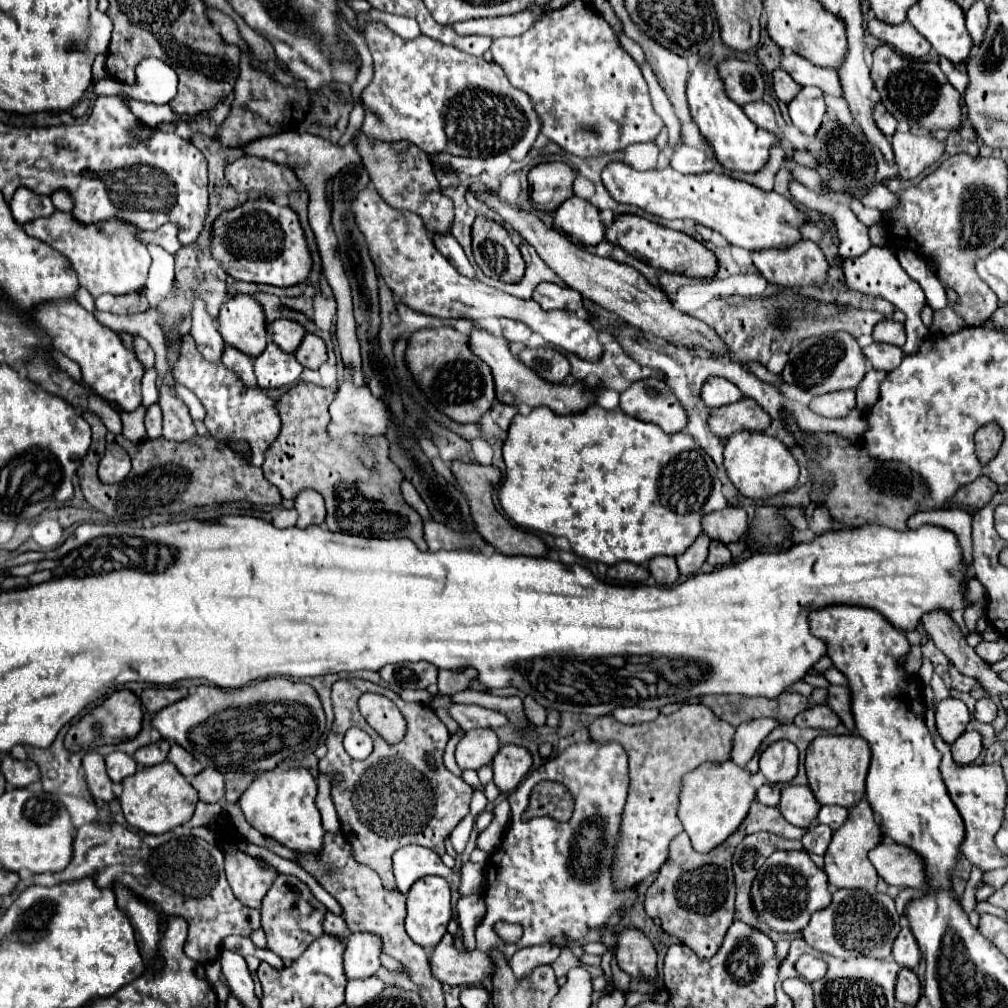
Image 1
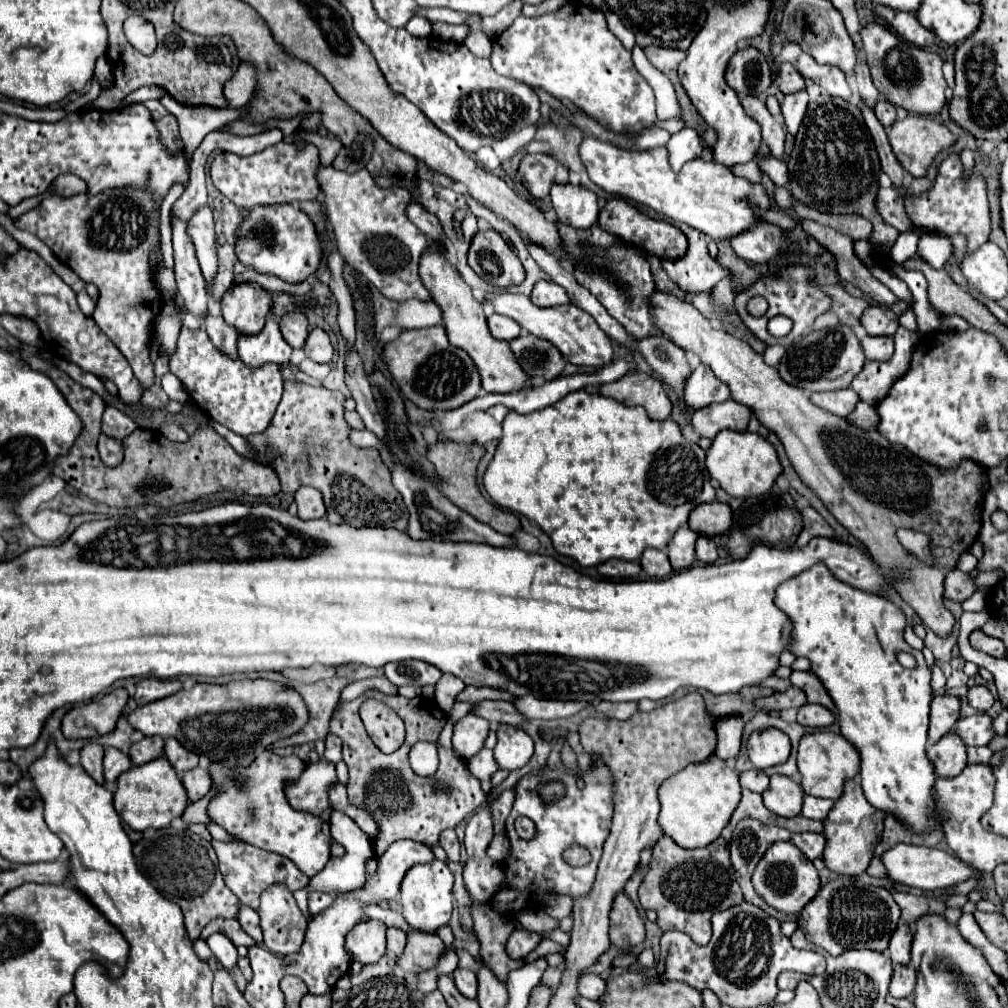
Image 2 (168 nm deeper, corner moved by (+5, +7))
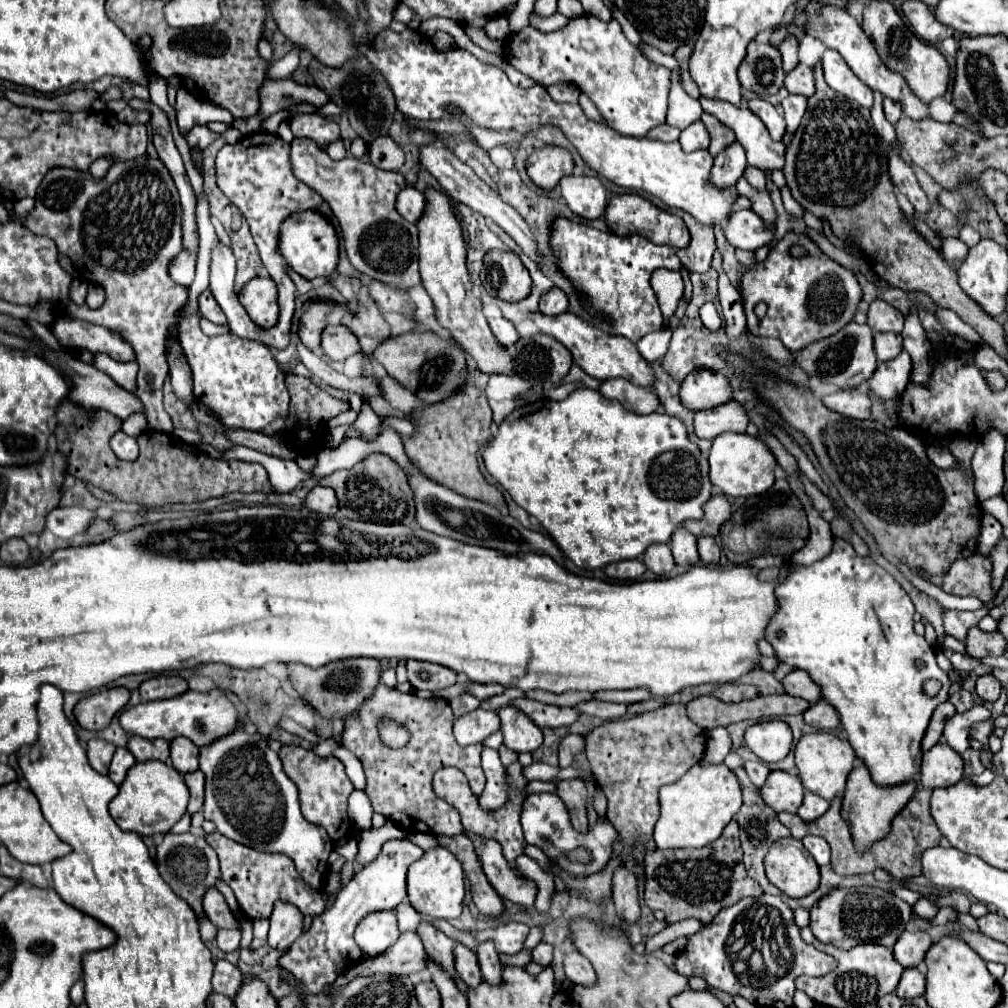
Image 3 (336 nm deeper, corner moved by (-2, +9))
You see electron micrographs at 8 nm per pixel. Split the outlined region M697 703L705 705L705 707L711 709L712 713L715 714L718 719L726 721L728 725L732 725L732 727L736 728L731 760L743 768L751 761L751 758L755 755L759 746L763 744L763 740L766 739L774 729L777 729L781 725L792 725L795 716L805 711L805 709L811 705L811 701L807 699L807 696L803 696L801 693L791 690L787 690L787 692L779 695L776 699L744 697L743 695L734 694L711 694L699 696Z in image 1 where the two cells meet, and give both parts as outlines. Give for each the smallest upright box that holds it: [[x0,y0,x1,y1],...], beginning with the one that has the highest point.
[[697,690,811,728],[731,718,781,768]]

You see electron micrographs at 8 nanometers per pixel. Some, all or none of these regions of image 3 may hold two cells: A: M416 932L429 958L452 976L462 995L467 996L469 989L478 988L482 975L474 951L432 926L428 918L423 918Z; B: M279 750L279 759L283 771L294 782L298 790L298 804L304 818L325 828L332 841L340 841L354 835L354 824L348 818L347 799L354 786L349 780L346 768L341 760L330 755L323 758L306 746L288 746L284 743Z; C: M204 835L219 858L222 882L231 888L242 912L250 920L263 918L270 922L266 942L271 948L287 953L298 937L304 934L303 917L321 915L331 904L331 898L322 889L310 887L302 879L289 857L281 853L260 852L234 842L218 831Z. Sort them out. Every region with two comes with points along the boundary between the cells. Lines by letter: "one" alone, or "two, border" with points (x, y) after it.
A: two, border (458, 943), (453, 948), (453, 966), (457, 974), (470, 988)
B: one
C: two, border (304, 915), (292, 903), (279, 899), (272, 906), (268, 919)

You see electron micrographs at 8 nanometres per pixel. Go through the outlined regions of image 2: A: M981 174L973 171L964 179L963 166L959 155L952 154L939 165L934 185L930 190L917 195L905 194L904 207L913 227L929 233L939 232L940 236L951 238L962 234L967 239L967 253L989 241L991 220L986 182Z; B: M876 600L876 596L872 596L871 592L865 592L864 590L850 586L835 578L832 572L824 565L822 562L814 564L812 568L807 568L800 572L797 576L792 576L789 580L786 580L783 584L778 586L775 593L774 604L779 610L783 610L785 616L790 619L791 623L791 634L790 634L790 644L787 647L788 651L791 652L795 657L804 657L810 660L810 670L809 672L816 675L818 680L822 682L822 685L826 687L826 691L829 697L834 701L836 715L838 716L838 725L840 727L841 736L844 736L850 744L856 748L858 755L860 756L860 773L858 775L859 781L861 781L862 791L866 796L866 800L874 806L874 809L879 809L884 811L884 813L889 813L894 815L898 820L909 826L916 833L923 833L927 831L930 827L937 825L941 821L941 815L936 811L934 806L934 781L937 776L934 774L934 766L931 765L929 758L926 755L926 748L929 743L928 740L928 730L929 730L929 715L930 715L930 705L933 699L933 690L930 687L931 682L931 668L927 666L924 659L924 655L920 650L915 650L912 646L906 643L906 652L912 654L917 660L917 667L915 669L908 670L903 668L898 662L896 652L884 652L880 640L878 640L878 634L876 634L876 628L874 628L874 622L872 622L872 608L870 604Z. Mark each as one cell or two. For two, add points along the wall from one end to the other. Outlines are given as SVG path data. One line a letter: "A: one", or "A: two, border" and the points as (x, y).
A: one
B: one

